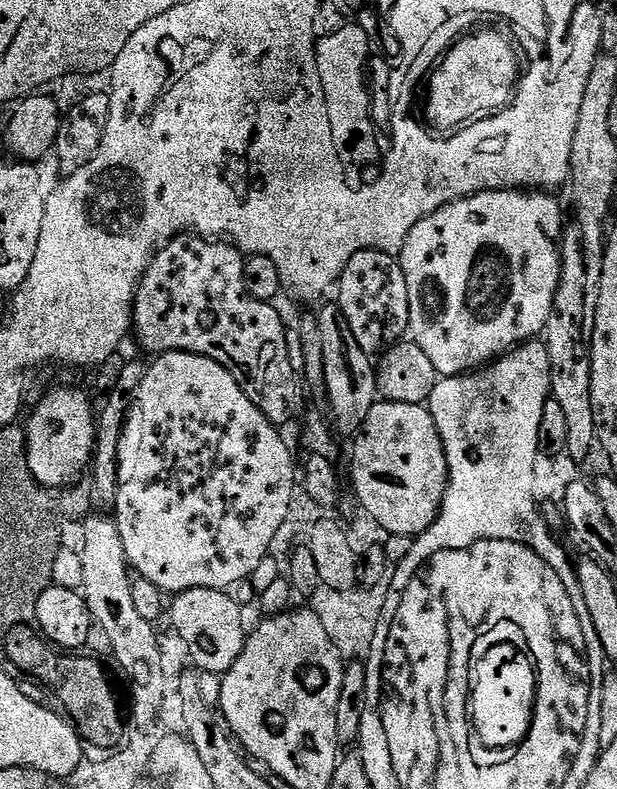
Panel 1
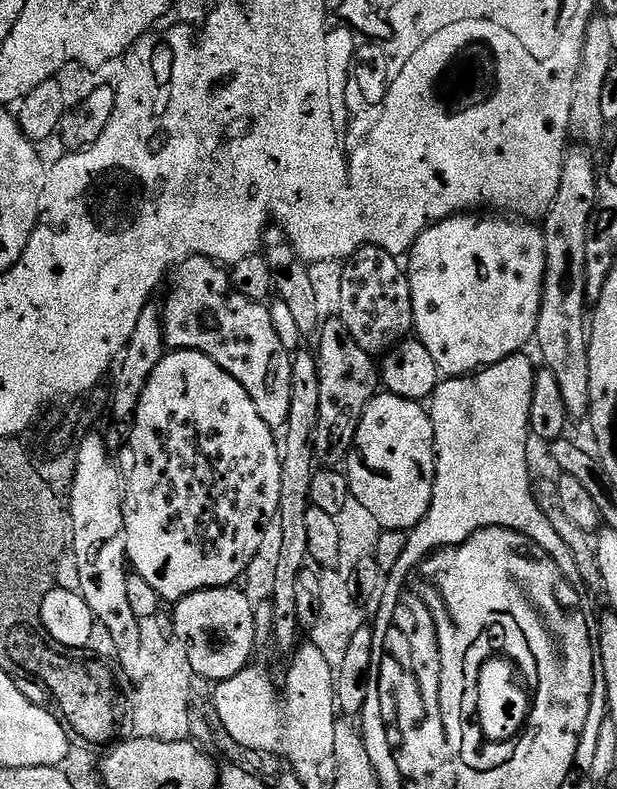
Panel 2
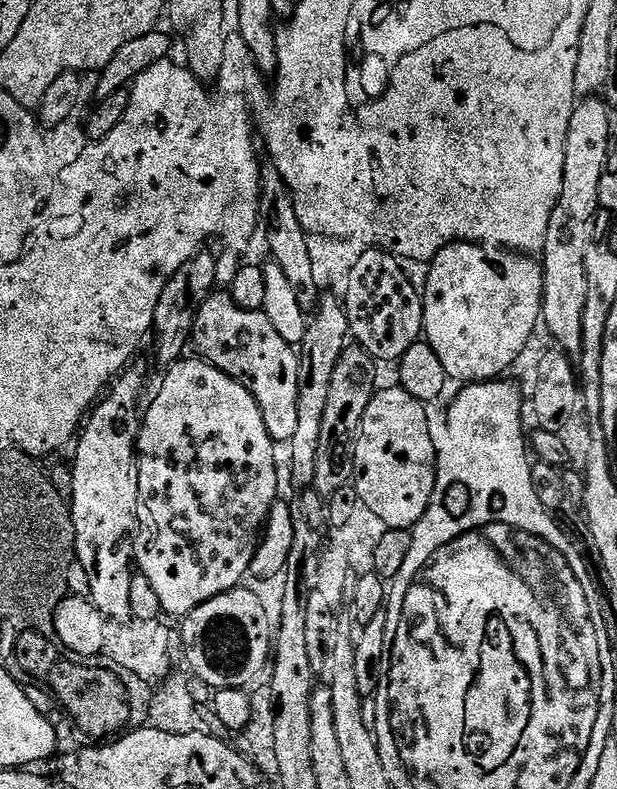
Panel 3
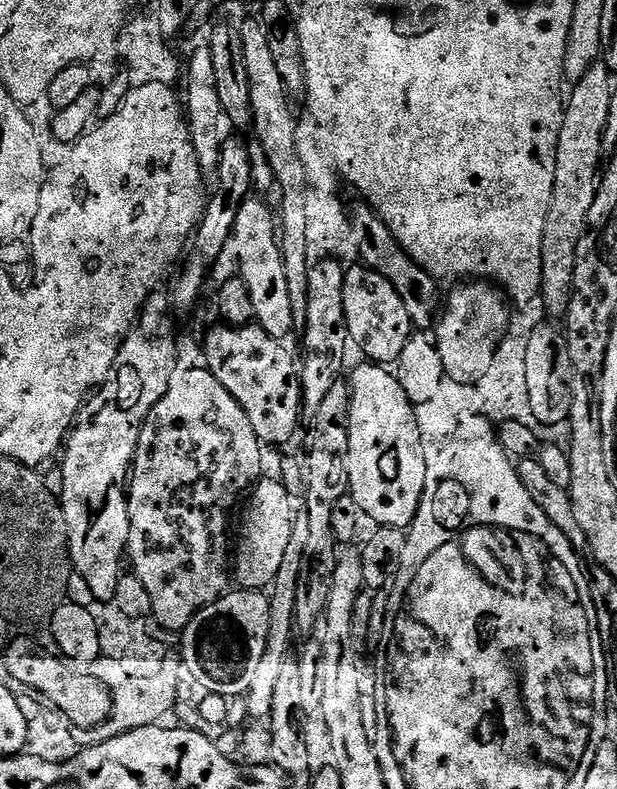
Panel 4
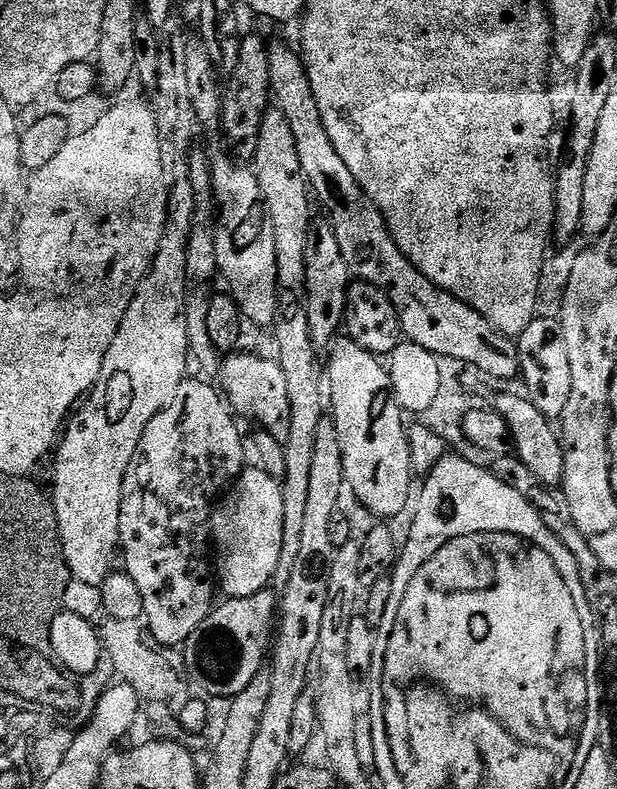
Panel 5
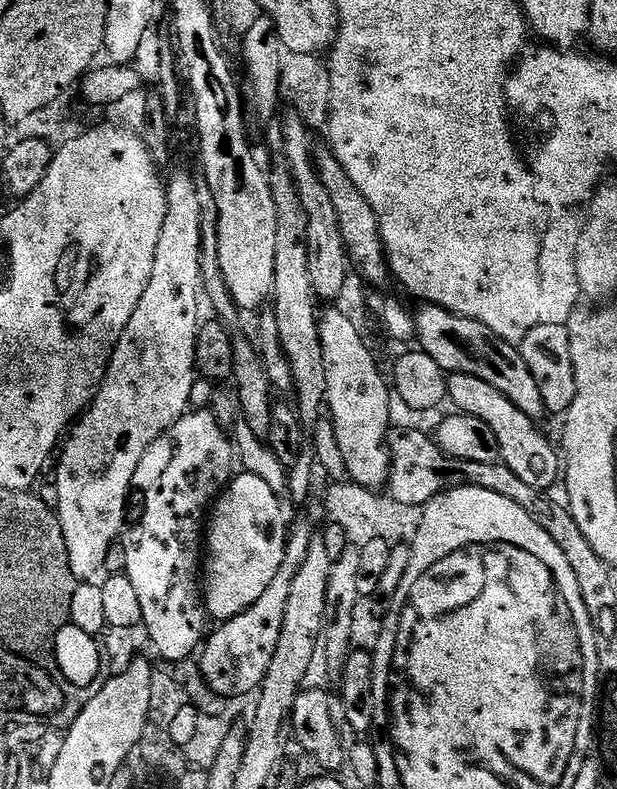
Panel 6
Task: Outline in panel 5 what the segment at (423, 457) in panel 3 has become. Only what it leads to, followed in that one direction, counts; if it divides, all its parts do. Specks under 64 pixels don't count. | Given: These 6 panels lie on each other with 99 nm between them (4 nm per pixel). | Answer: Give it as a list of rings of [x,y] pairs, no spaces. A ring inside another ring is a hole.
[[[347,338],[337,339],[331,345],[330,352],[332,357],[328,360],[328,368],[326,364],[326,392],[330,397],[330,418],[336,424],[338,442],[342,446],[342,468],[347,487],[360,499],[362,507],[373,512],[373,517],[396,516],[408,504],[414,469],[408,445],[408,428],[404,424],[406,416],[392,394],[388,369],[371,352]]]

